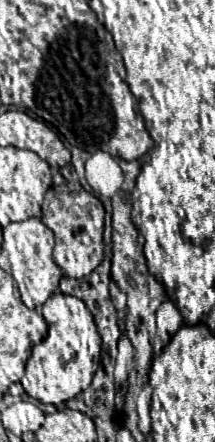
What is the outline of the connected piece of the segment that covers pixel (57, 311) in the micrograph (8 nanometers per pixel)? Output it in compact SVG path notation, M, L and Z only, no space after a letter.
M56 293L42 305L42 315L48 323L48 337L32 349L32 357L26 363L22 385L30 397L42 403L62 405L90 385L94 371L100 363L102 339L96 331L92 313L78 297Z

